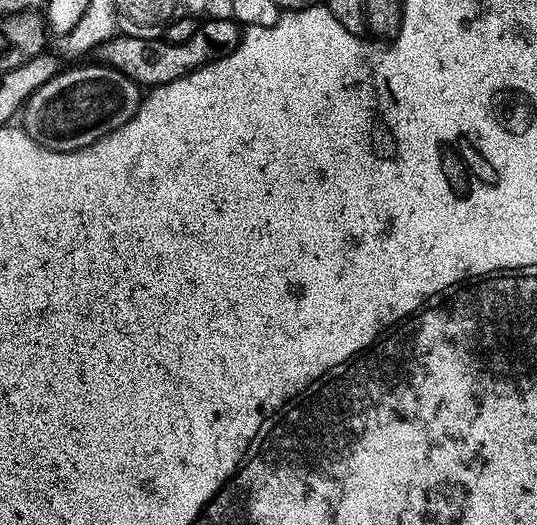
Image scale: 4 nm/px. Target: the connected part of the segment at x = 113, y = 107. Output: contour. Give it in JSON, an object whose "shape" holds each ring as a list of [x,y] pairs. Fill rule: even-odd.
{"shape":[[[94,66],[60,70],[27,98],[21,108],[21,126],[35,143],[50,151],[79,151],[135,116],[141,102],[139,84],[112,67]]]}

